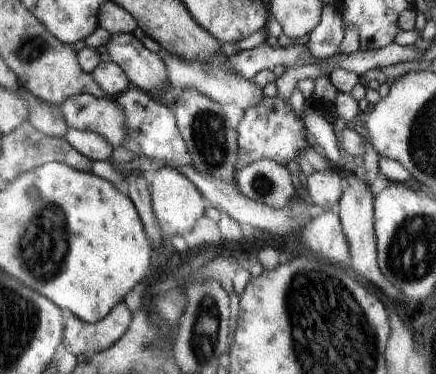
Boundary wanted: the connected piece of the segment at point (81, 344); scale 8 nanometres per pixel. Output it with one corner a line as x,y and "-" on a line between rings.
120,301
108,316
98,323
85,323
67,310
62,310
62,317
64,317
64,335
61,350
77,358
84,353
108,352
128,330
133,314
125,303

